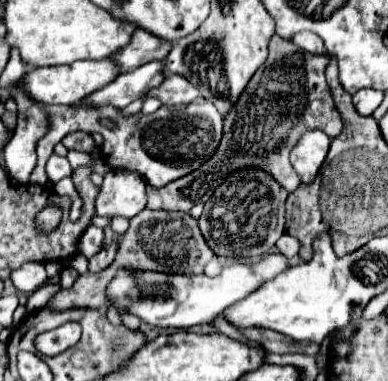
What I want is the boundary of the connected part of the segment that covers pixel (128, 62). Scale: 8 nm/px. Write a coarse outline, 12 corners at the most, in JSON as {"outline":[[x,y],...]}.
{"outline":[[135,29],[111,61],[127,73],[165,59],[171,43]]}

